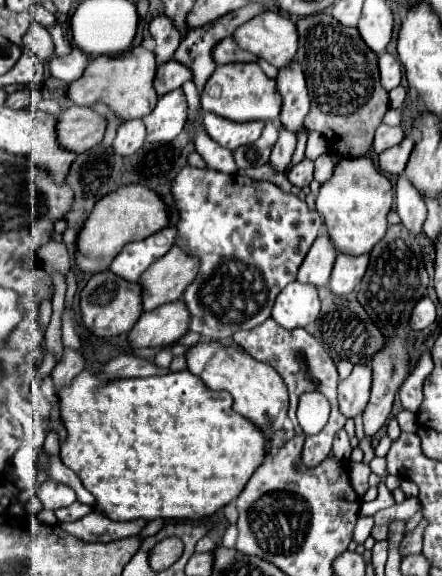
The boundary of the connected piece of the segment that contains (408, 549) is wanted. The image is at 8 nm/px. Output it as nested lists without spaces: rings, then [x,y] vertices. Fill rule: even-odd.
[[[422,521],[418,529],[414,529],[410,535],[406,535],[402,539],[402,543],[400,543],[400,555],[402,557],[414,555],[414,553],[422,551],[422,533],[424,533],[424,527],[426,527],[426,521]]]

